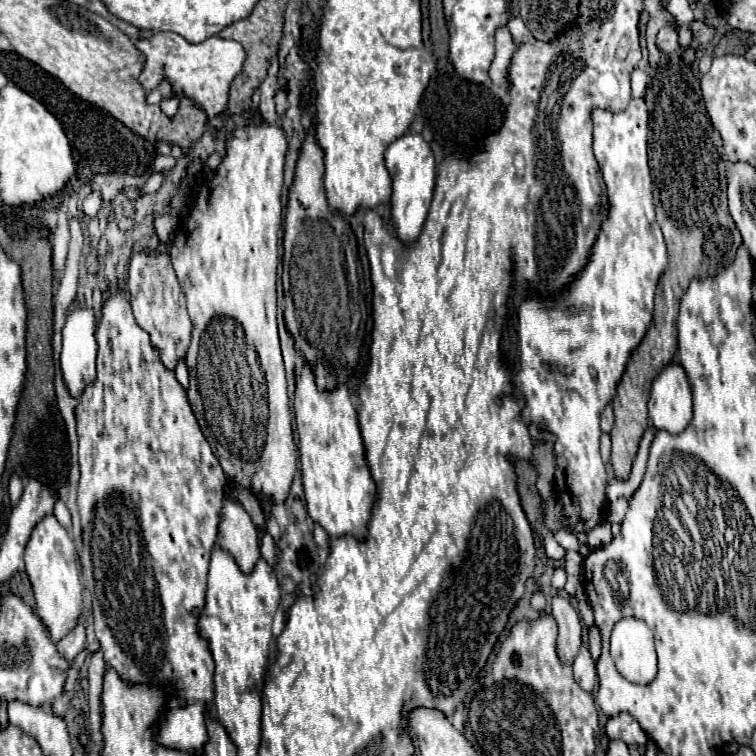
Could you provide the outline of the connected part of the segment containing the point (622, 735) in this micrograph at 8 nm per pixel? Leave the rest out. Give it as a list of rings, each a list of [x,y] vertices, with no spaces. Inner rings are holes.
[[[628,713],[610,717],[606,723],[606,735],[610,739],[622,739],[626,745],[646,745],[646,741],[648,741],[642,727]]]

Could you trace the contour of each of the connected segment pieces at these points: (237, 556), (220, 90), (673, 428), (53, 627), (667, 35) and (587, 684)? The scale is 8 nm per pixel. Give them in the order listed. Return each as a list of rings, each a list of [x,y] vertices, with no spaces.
[[[224,501],[218,545],[232,555],[242,573],[252,573],[256,561],[260,559],[258,537],[256,527],[238,501]]]
[[[162,31],[156,33],[152,39],[138,39],[136,47],[140,47],[146,57],[144,71],[140,75],[140,83],[146,91],[152,91],[162,79],[168,79],[174,93],[184,93],[186,97],[194,99],[208,113],[210,119],[226,109],[228,87],[232,79],[240,73],[246,59],[244,47],[238,41],[222,39],[218,35],[208,37],[202,43],[188,43],[178,33]]]
[[[670,363],[654,379],[648,413],[656,429],[680,433],[692,421],[692,385],[680,363]]]
[[[54,515],[44,517],[32,531],[32,537],[26,545],[24,553],[26,573],[32,583],[32,591],[36,597],[36,613],[42,619],[48,635],[54,643],[58,643],[64,635],[68,635],[80,621],[84,611],[84,587],[80,583],[80,571],[76,563],[76,547],[68,531],[54,519]]]
[[[662,27],[656,37],[656,47],[662,53],[672,53],[678,49],[678,33],[672,27]]]
[[[588,631],[582,635],[582,649],[574,659],[574,679],[582,689],[594,689],[596,683],[596,663],[588,651]]]

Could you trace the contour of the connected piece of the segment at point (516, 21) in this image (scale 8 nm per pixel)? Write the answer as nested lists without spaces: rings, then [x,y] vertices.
[[[514,15],[514,17],[510,19],[510,23],[508,23],[508,31],[512,33],[512,39],[514,39],[516,45],[522,45],[522,43],[528,43],[528,41],[530,41],[528,29],[526,29],[524,21],[522,21],[518,15]]]

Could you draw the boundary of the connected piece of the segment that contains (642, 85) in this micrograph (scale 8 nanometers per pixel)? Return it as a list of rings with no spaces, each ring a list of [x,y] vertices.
[[[634,69],[632,71],[632,97],[644,97],[646,95],[646,85],[648,85],[648,77],[642,69]]]

